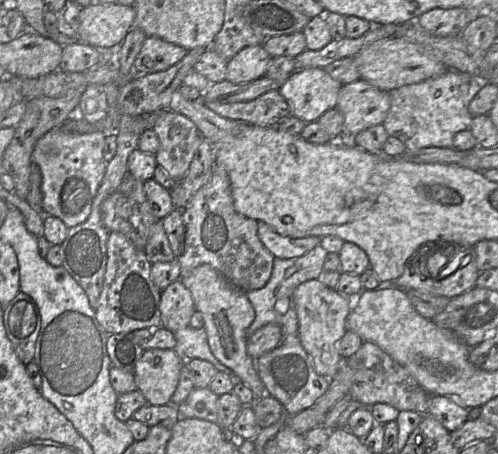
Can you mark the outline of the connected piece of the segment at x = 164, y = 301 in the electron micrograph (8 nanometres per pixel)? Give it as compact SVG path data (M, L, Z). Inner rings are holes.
M181 279L174 281L161 291L159 310L161 326L172 333L189 326L196 309L191 292Z

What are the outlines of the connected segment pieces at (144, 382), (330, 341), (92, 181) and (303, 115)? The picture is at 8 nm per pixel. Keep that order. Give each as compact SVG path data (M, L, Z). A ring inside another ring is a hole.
M149 349L143 352L133 373L137 389L148 404L170 404L185 362L174 349Z
M319 279L308 280L298 285L293 292L293 298L298 319L298 337L301 345L308 354L316 373L332 380L343 362L338 349L339 342L347 331L347 317L352 310L356 298L347 297L339 293L336 289L328 288Z
M61 127L43 135L31 154L42 175L42 210L44 215L61 219L68 228L85 222L92 209L92 202L106 172L107 162L103 156L106 133L97 130L91 133L66 132Z
M306 68L293 72L278 91L290 105L293 117L311 123L336 107L342 86L324 68Z

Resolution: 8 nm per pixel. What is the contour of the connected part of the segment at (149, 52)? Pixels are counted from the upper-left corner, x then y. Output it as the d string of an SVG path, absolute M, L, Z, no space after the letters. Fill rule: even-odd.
M146 36L134 61L137 75L146 75L169 69L181 61L188 50L155 36Z

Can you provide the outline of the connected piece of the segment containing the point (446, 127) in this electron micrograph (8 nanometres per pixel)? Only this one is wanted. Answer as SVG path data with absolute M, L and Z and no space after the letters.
M448 69L439 76L393 89L389 92L390 109L382 125L389 136L405 144L407 151L417 151L428 147L451 148L455 134L470 127L474 116L470 114L468 106L482 83L477 76Z

